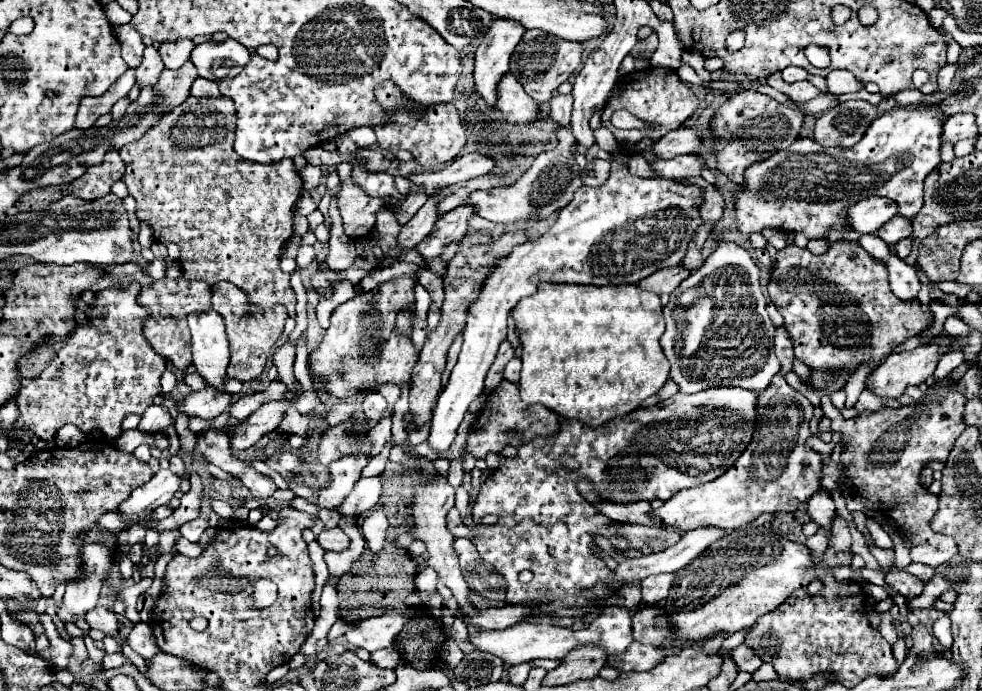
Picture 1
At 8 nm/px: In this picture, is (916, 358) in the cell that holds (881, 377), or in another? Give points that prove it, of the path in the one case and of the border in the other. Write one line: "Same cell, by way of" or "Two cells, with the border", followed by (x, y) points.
Same cell, by way of (898, 365)

